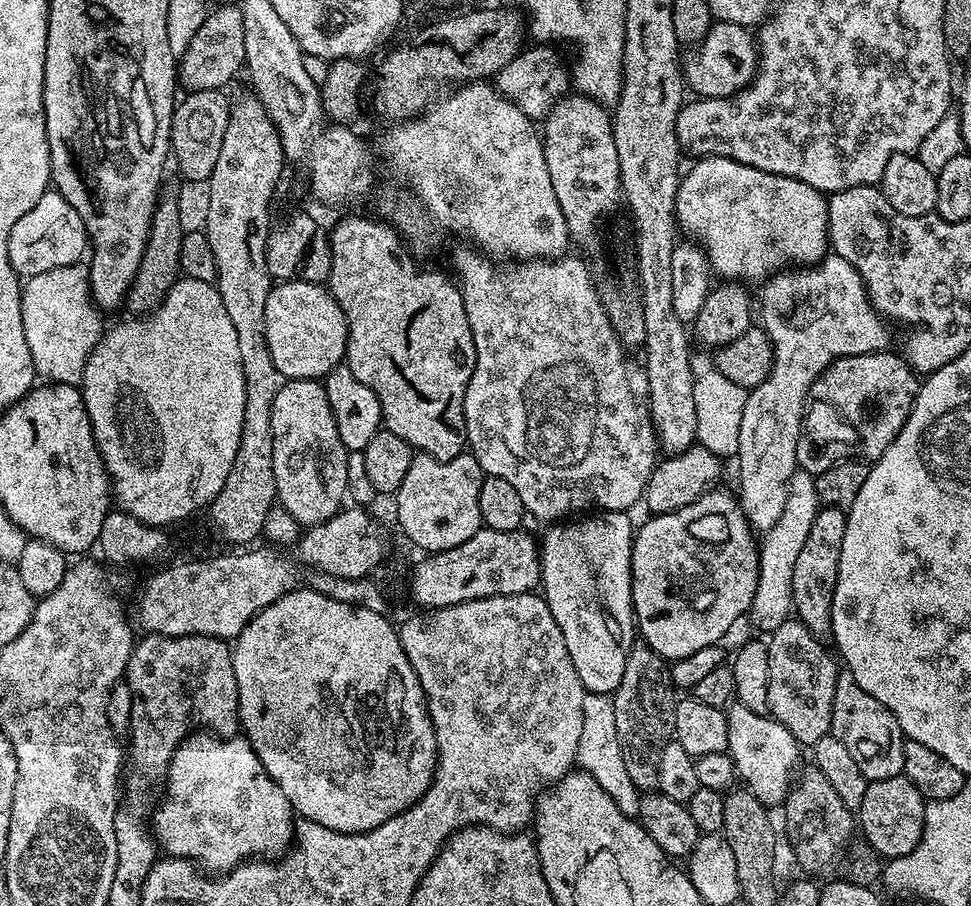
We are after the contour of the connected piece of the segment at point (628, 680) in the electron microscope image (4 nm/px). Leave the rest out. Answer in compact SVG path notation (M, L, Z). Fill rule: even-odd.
M633 643L622 682L612 694L618 741L630 780L640 792L653 791L658 780L660 750L675 732L676 692L667 661L648 644Z

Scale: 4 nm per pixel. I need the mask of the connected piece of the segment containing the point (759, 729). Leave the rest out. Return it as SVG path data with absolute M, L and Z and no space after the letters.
M738 702L729 704L726 709L726 734L727 753L734 762L739 783L765 806L783 805L788 789L794 783L796 763L802 752L802 746L794 738L794 734L790 734L790 730L782 726L782 722L773 720L771 715L754 714L754 710L746 710Z

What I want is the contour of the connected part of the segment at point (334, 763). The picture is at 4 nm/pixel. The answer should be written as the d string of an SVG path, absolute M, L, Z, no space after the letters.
M296 586L282 598L270 602L270 606L263 608L236 635L231 645L234 678L238 678L240 728L244 739L248 740L254 754L258 756L258 762L262 762L266 774L278 784L278 790L286 794L293 813L299 819L326 826L326 830L369 832L382 826L382 822L394 818L415 800L422 798L422 794L430 786L433 772L436 771L436 739L432 720L428 716L428 703L418 682L418 674L414 674L414 666L410 666L410 658L406 658L406 650L402 650L397 625L392 625L386 617L384 612L366 610L346 602L334 602L334 598L326 598L326 594L316 592L313 588Z

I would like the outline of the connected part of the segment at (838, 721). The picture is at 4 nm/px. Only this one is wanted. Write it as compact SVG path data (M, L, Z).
M841 671L834 686L834 704L832 706L831 735L846 746L846 751L854 757L858 770L862 770L865 778L881 780L901 775L904 770L905 734L898 726L898 718L878 702L878 698L866 694L858 682L854 682L854 674Z

